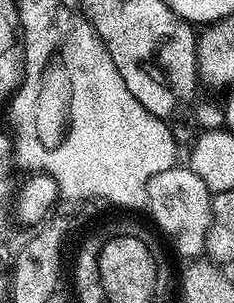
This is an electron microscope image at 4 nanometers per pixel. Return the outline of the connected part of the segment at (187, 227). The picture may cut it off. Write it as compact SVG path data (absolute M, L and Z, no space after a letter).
M176 164L149 180L146 209L155 217L159 230L171 241L171 246L184 260L195 260L206 248L206 236L211 228L211 189L186 165Z

